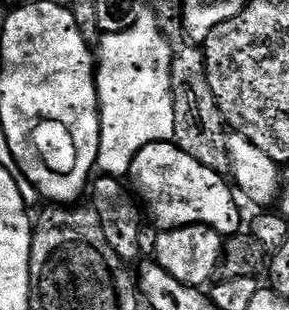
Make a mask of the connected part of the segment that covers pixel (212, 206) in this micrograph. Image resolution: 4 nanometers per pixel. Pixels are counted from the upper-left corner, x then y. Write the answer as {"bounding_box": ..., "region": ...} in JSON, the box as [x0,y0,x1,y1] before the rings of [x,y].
{"bounding_box":[127,142,243,237],"region":[[[156,142],[141,149],[127,176],[148,217],[150,214],[160,229],[203,225],[224,237],[233,237],[242,231],[243,218],[235,200],[236,193],[225,182],[226,177],[203,166],[173,142]]]}

